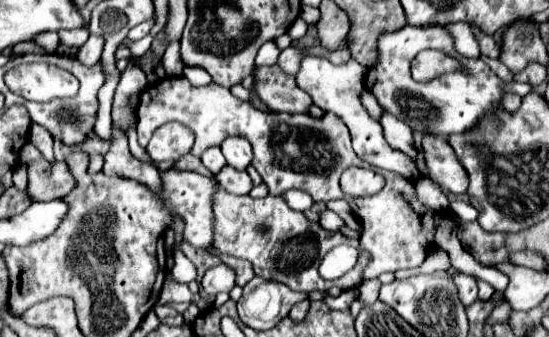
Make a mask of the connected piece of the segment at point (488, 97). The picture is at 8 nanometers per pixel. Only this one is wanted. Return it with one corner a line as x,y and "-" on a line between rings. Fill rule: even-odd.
405,25
401,31
383,33
379,39
379,59
377,65
367,73
367,89
377,97
379,105
385,107
389,113
399,117
401,121
409,123
411,129
419,133
435,133
441,137
449,137
453,133
463,133
477,125
481,115
491,113
495,107
501,105
503,91
513,91
517,95
527,95
533,87
529,83
503,83
487,63
481,59
465,59
461,57
455,47
453,39
447,31
439,25
433,27
413,27
-
423,49
439,49
449,57
465,61
465,73
445,73
445,77
435,79
431,83
417,83
413,81
409,67
415,55

